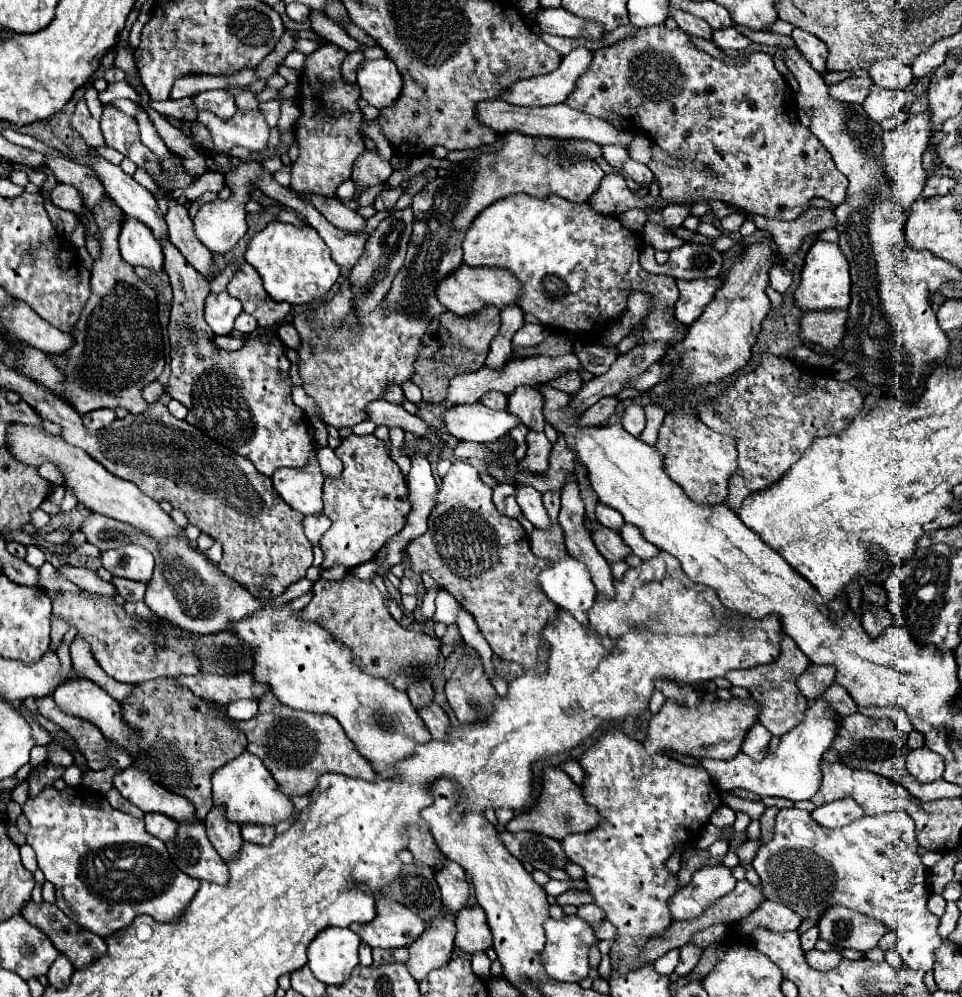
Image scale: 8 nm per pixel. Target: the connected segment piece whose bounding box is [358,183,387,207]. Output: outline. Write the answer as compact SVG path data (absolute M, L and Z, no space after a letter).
M383 183L365 190L358 199L359 204L364 207L372 205L376 196L386 187L386 183Z

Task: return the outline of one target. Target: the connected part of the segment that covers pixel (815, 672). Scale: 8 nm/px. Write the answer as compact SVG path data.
M809 665L807 671L797 679L797 687L807 701L819 699L835 679L835 667L831 665Z

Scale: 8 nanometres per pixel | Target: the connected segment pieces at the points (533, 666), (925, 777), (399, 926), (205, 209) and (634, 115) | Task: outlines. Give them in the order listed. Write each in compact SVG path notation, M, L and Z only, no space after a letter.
M463 461L451 465L435 497L435 507L429 515L429 529L421 537L413 539L405 553L409 555L411 571L417 579L423 573L429 573L441 589L449 591L457 603L475 617L483 637L497 657L519 663L525 671L545 671L549 653L547 643L543 641L543 629L557 619L559 609L543 593L543 589L539 589L539 581L535 581L535 577L539 575L539 569L547 569L549 559L535 557L531 553L527 533L519 521L505 517L495 509L491 501L491 487L481 481L473 465Z
M921 747L907 753L907 769L921 783L931 783L943 777L943 757Z
M383 895L375 897L375 901L377 915L371 923L349 925L367 945L383 949L409 947L427 929L427 923L421 917L397 901L391 901Z
M247 161L241 163L235 171L229 173L229 187L233 189L233 195L227 201L213 201L213 203L203 203L197 211L197 215L193 217L193 227L197 233L197 239L211 251L215 253L227 253L231 251L237 241L245 235L247 231L247 223L245 223L245 209L243 205L249 201L249 189L255 187L255 177L259 175L261 163L257 161Z
M665 25L637 27L627 39L593 51L587 73L579 77L575 93L565 103L571 109L633 129L633 133L639 133L641 119L641 131L665 153L683 161L683 167L669 167L657 161L647 165L659 181L661 197L669 203L711 199L745 209L751 215L791 221L807 209L813 197L823 197L833 205L845 199L847 177L837 171L831 155L809 127L799 123L795 95L767 53L751 53L745 65L735 67L697 49L681 29L667 29Z

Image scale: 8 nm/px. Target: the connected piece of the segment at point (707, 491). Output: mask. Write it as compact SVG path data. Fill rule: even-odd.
M665 415L655 447L659 453L665 455L667 475L675 483L679 483L693 501L707 505L725 503L727 481L731 473L735 473L737 465L737 449L733 437L715 433L703 421L689 415Z

